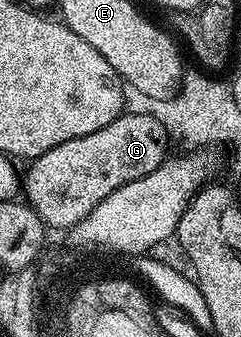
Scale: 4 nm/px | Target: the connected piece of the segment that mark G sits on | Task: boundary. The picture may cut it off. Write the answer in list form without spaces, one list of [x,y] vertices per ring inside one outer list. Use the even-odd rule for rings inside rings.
[[[126,112],[108,122],[104,130],[60,142],[60,146],[43,156],[33,157],[29,161],[30,169],[24,172],[25,203],[51,229],[70,230],[118,187],[144,178],[165,162],[168,157],[166,142],[166,130],[156,118]]]

